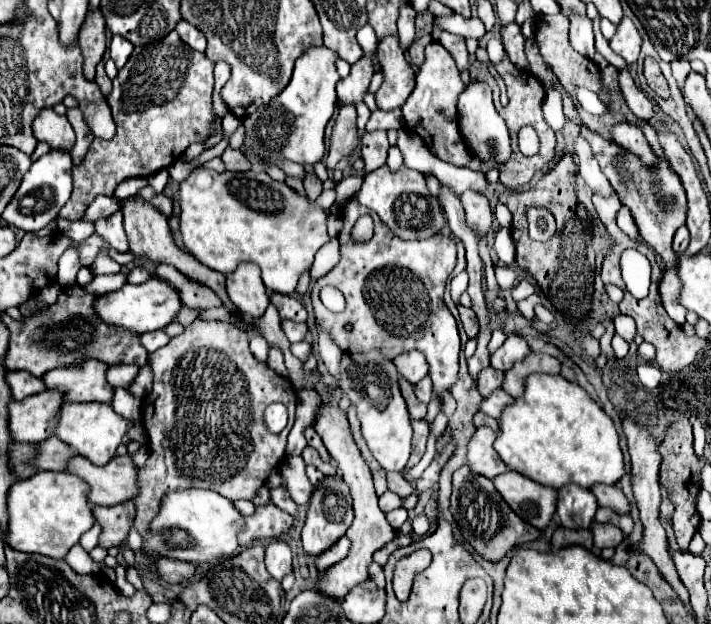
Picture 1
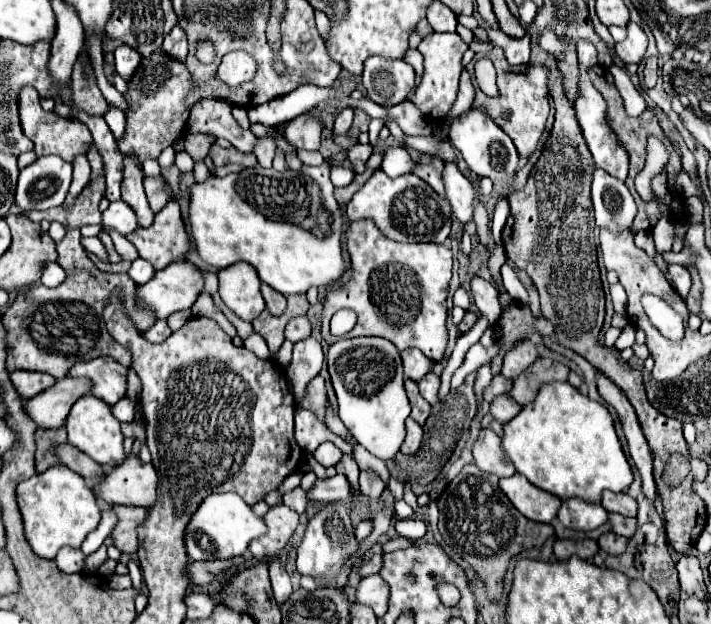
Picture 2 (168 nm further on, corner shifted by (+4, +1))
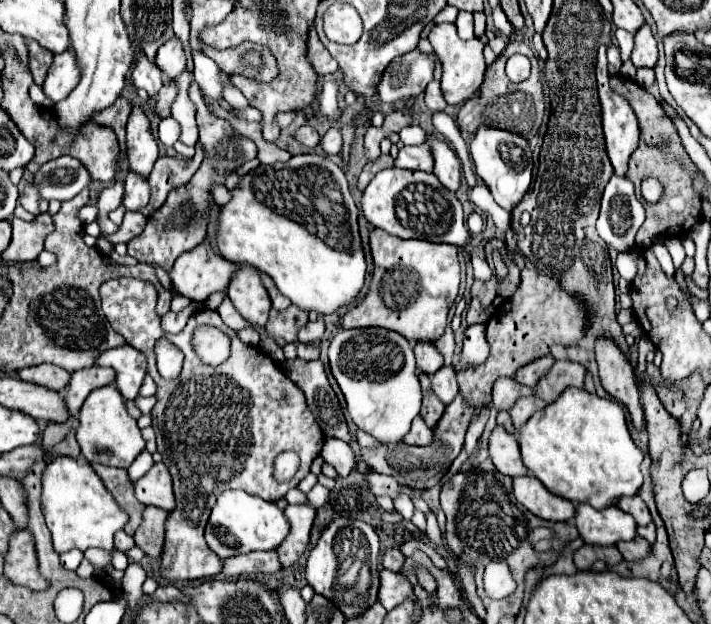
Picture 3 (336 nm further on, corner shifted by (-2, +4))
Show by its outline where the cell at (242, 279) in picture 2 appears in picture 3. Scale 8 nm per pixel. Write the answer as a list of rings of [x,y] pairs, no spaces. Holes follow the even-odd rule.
[[[241,265],[229,281],[227,287],[229,299],[233,301],[235,309],[255,325],[265,325],[271,309],[271,299],[261,283],[259,271],[249,265]]]

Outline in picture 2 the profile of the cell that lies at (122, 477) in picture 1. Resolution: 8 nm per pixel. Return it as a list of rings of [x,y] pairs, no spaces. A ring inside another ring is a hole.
[[[127,456],[121,466],[109,468],[107,478],[95,488],[97,496],[111,504],[151,508],[157,500],[157,472],[135,456]]]

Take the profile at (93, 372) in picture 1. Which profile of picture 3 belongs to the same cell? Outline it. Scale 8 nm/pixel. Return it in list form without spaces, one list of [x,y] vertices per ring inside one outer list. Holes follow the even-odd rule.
[[[123,345],[109,349],[97,357],[97,367],[111,367],[115,371],[115,385],[125,399],[135,399],[145,377],[145,355],[137,349]]]

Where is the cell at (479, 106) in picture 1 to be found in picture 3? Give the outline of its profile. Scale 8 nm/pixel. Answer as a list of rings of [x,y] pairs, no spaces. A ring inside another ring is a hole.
[[[479,127],[473,141],[469,143],[469,153],[475,163],[477,175],[491,189],[491,195],[495,197],[495,201],[505,211],[511,211],[523,199],[523,195],[529,191],[529,185],[531,185],[533,159],[531,159],[529,143],[521,135],[515,135],[509,131],[501,131],[495,127]]]

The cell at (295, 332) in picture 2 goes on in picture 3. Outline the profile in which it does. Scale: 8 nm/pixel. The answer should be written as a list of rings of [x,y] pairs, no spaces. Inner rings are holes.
[[[315,319],[315,321],[309,321],[305,327],[301,327],[299,331],[299,341],[301,343],[309,343],[309,341],[317,341],[323,337],[323,331],[325,331],[325,325],[323,325],[323,319]]]

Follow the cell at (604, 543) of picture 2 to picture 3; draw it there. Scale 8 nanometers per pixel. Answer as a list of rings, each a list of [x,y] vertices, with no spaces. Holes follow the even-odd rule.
[[[635,537],[635,539],[631,539],[631,541],[621,541],[621,543],[617,543],[617,549],[621,551],[623,559],[635,561],[635,559],[643,559],[643,557],[651,551],[651,545],[649,545],[643,537]]]

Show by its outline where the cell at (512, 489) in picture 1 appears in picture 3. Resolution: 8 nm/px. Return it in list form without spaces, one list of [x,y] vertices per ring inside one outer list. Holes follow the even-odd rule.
[[[523,475],[513,479],[513,491],[517,501],[527,507],[533,515],[547,519],[547,521],[569,521],[575,515],[575,505],[567,499],[555,497],[545,485],[533,477]]]

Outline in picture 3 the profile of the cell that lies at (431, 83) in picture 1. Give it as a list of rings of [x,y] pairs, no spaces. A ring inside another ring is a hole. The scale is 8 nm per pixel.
[[[439,23],[431,29],[429,33],[429,41],[437,53],[437,57],[443,63],[443,77],[441,77],[441,91],[443,97],[449,105],[459,105],[465,103],[467,99],[471,99],[481,81],[483,81],[483,73],[485,73],[485,59],[483,59],[483,43],[479,39],[471,39],[471,41],[463,41],[457,35],[457,27],[451,23]]]

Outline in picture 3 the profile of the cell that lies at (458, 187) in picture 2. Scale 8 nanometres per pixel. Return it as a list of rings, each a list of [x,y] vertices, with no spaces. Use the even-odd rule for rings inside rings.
[[[429,135],[427,141],[431,143],[433,159],[435,159],[433,173],[449,191],[457,191],[461,185],[461,177],[463,177],[463,167],[461,167],[457,153],[445,141],[435,139],[435,135]]]

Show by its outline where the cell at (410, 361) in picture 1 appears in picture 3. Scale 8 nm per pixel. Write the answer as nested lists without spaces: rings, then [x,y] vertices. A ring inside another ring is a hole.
[[[417,343],[415,359],[417,359],[417,369],[427,375],[433,375],[443,365],[443,357],[433,343]]]

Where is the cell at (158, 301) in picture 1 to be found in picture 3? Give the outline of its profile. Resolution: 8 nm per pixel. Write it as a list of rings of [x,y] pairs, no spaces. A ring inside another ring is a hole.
[[[207,243],[181,255],[169,271],[175,295],[191,301],[205,301],[215,291],[225,291],[237,265],[219,257]]]

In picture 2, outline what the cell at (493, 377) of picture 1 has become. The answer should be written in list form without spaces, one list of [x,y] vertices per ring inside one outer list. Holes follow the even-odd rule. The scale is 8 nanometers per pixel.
[[[497,374],[497,376],[493,376],[493,380],[491,380],[491,384],[485,388],[485,392],[483,392],[483,398],[485,398],[485,402],[493,402],[493,398],[497,398],[497,396],[503,396],[503,394],[509,394],[509,390],[511,390],[511,380],[507,380],[507,378],[503,378],[501,374]]]

